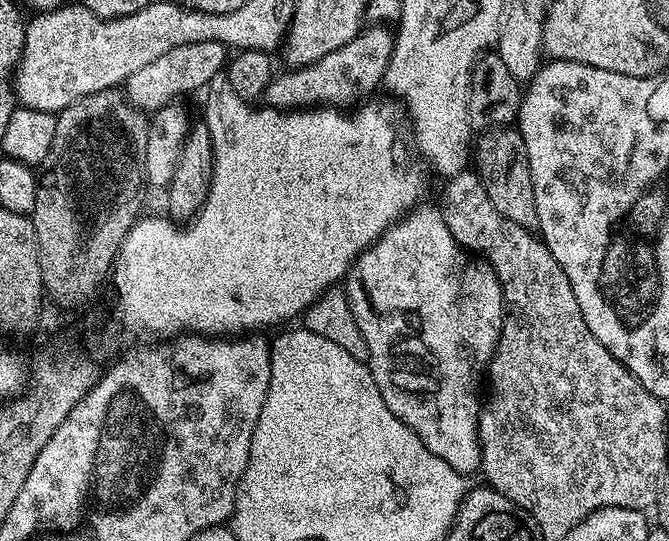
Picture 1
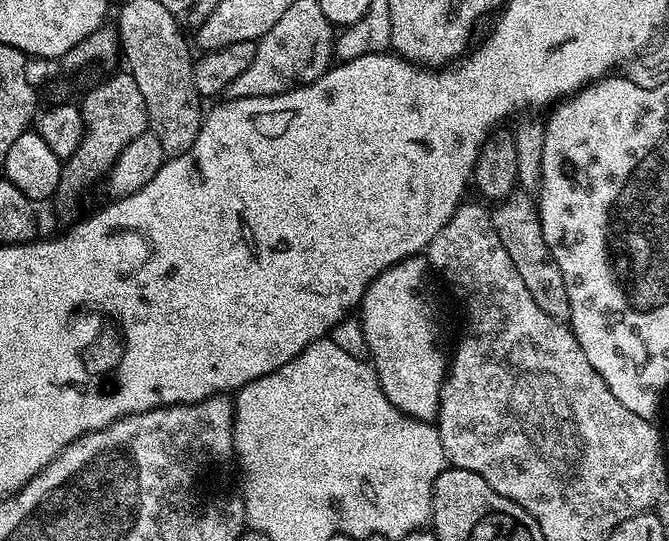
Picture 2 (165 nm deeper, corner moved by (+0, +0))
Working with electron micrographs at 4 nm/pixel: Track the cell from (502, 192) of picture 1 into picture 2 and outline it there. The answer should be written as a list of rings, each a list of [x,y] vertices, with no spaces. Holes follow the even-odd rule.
[[[523,190],[511,192],[507,198],[499,201],[491,209],[494,230],[498,230],[498,238],[510,254],[516,269],[522,274],[526,288],[534,294],[534,300],[550,318],[561,322],[570,317],[570,298],[566,298],[566,282],[562,282],[562,270],[558,270],[558,262],[554,262],[554,254],[542,234],[540,209],[537,201]]]

